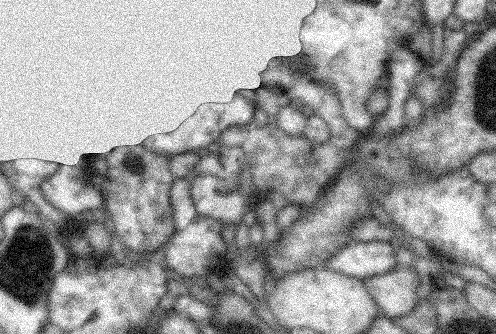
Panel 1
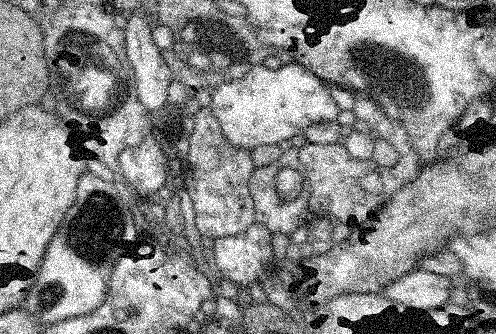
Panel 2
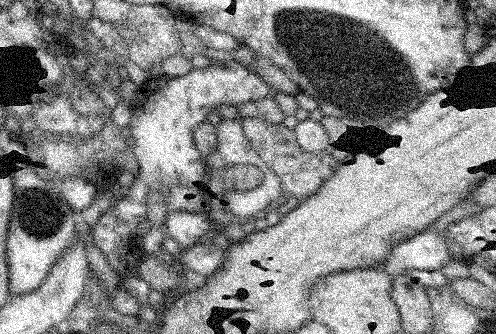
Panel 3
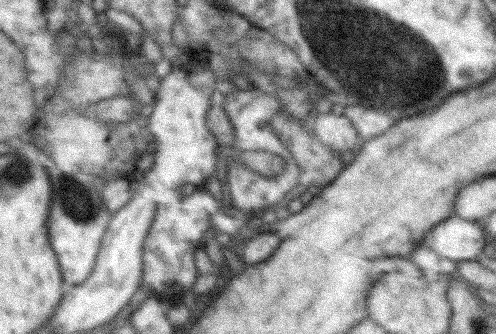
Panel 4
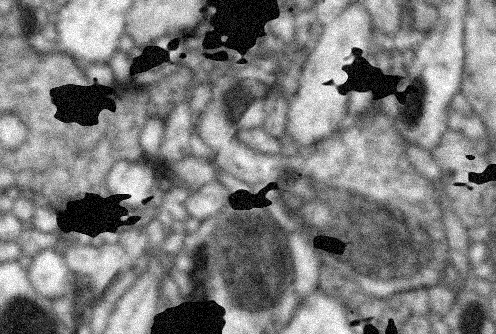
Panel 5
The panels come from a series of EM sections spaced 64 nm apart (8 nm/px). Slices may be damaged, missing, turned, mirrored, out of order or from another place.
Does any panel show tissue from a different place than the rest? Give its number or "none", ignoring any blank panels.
5

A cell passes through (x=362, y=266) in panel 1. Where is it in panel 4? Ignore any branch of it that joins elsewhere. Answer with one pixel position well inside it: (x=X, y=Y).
(x=458, y=241)

